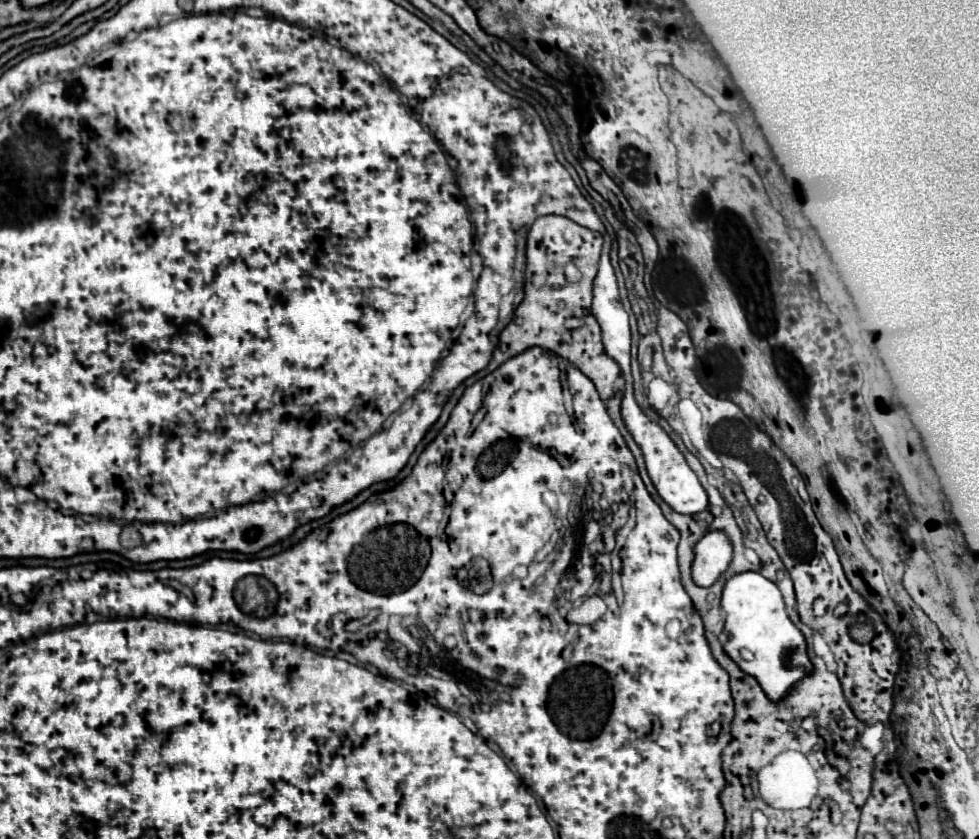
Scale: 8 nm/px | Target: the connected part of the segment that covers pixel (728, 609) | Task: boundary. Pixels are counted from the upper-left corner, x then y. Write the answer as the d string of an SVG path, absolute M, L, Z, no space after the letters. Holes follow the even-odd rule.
M747 571L731 577L723 587L721 607L725 611L725 653L747 673L753 675L765 695L779 703L785 699L797 681L813 673L813 663L807 655L807 641L803 633L791 623L785 611L781 591L775 583L765 579L761 573ZM741 649L753 653L753 661L741 659Z

